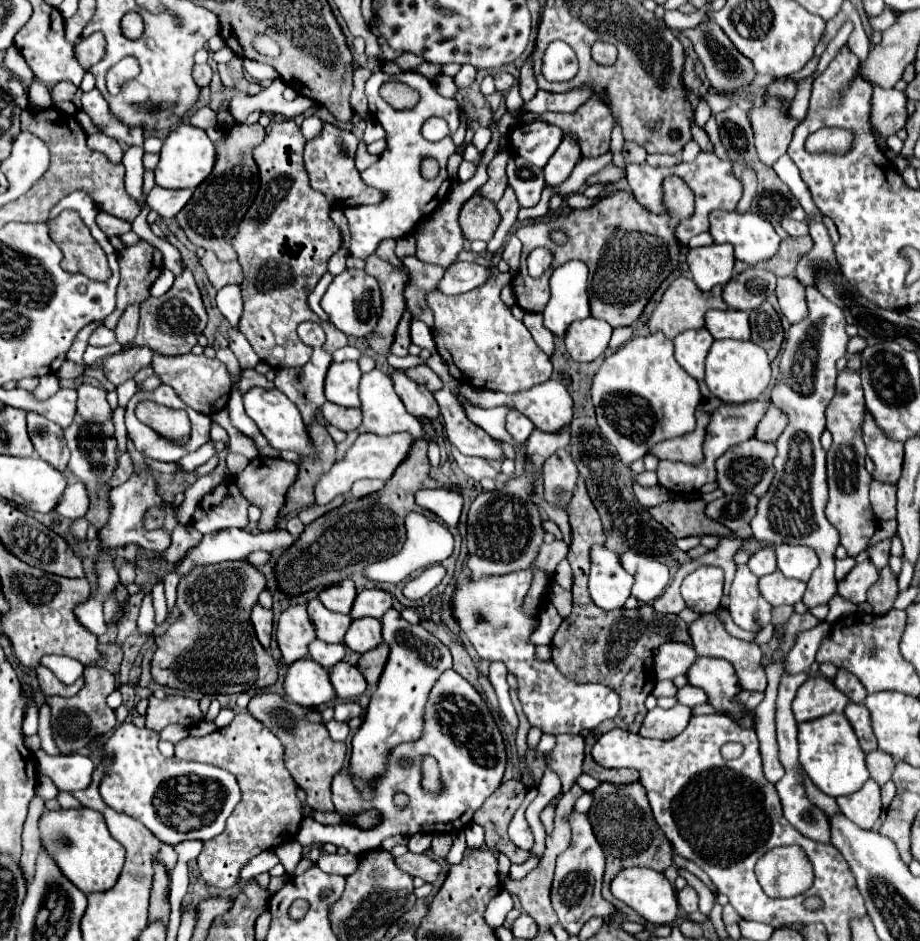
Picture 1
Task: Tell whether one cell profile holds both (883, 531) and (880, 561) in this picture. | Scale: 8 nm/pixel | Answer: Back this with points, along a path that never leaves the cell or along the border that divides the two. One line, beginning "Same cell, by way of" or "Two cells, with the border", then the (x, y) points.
Two cells, with the border (868, 548), (869, 546), (875, 546), (875, 544), (877, 544), (877, 542), (881, 542), (881, 540), (886, 540)

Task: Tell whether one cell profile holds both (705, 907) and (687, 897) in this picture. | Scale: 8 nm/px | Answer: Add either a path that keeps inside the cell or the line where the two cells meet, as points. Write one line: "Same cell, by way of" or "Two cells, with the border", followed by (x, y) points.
Two cells, with the border (688, 885), (692, 886), (697, 891), (699, 897), (698, 911)

